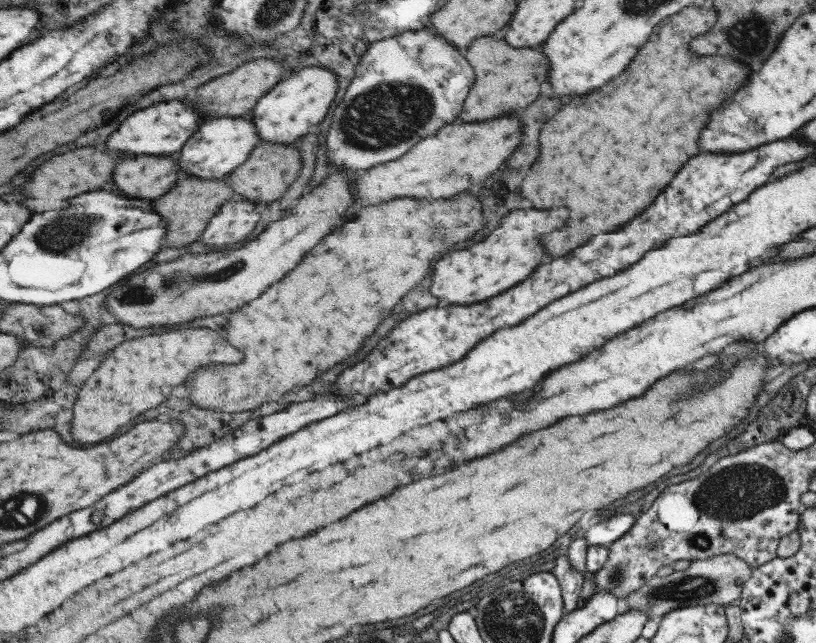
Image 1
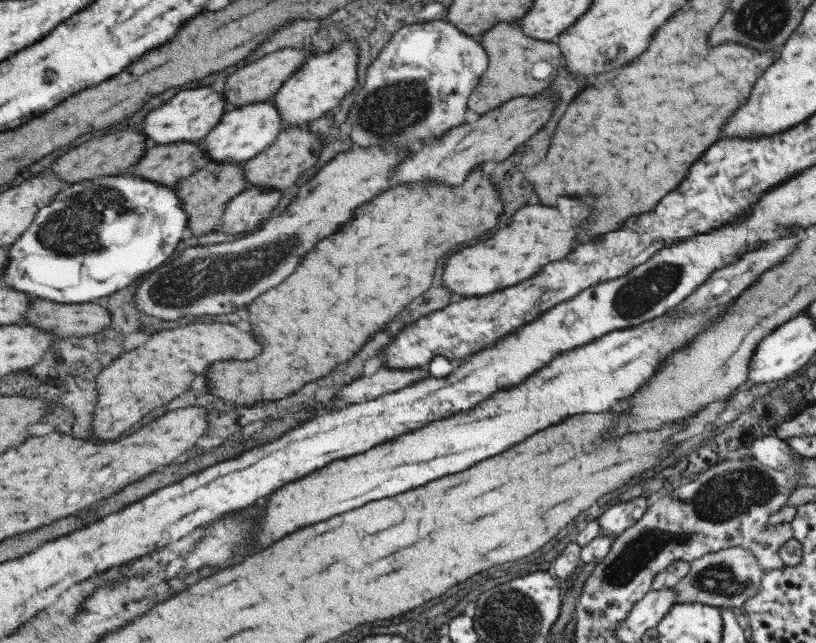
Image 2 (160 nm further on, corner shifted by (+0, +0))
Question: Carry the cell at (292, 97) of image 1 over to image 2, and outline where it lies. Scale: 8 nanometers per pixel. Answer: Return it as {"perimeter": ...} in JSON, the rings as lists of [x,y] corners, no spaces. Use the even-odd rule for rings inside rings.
{"perimeter":[[[351,40],[334,46],[330,51],[308,56],[300,68],[291,75],[277,93],[271,96],[271,101],[279,113],[283,128],[300,127],[325,115],[330,110],[336,110],[343,96],[347,96],[357,82],[357,44]]]}

